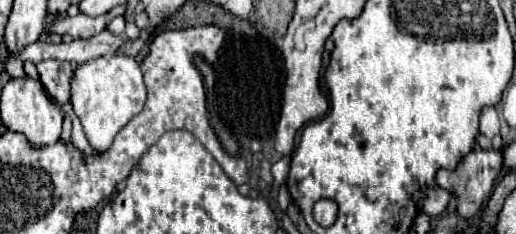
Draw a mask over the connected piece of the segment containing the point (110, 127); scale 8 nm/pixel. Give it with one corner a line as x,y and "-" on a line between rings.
100,56
92,62
84,62
74,70
72,78
72,106
74,114
84,126
84,134
96,152
106,152
114,136
142,112
146,102
146,86
142,80
140,64
130,56

